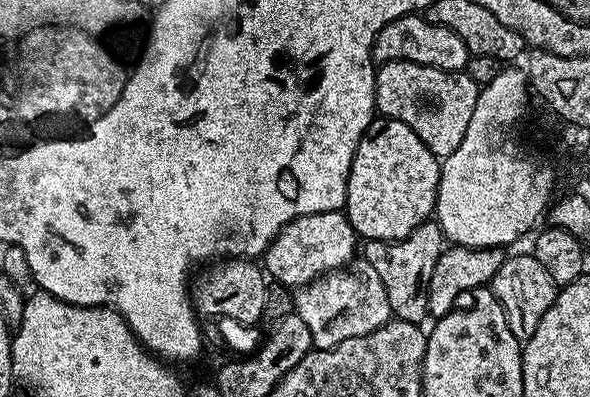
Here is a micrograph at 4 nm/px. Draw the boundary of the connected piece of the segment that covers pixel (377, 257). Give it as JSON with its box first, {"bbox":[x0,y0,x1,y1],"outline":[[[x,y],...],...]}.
{"bbox":[364,220,447,323],"outline":[[[436,220],[419,224],[415,232],[397,242],[366,241],[364,261],[375,268],[379,281],[383,284],[383,292],[387,292],[389,313],[398,322],[424,323],[429,318],[427,308],[427,290],[431,284],[431,271],[435,268],[435,260],[439,260],[447,239],[441,232],[441,225]]]}

